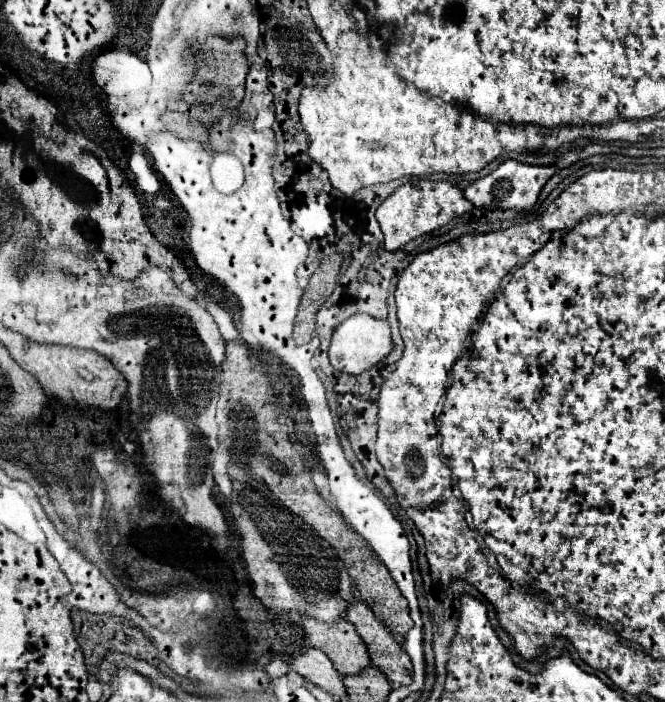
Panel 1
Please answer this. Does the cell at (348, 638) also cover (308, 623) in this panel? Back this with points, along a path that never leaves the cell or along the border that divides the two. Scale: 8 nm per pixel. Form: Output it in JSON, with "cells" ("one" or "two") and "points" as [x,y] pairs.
{"cells":"one","points":[[347,638]]}

